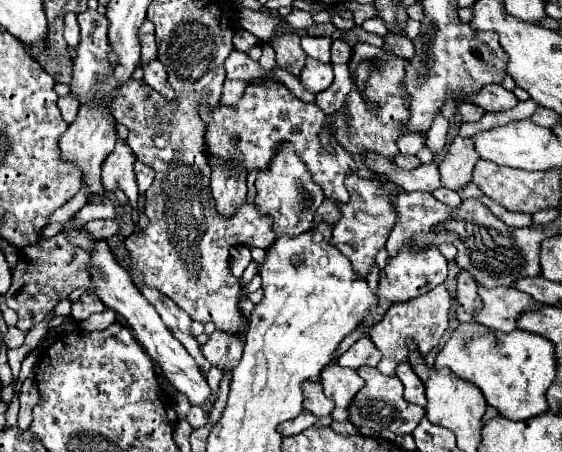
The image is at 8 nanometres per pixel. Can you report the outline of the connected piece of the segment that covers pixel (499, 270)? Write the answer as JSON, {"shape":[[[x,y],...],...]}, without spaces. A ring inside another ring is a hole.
{"shape":[[[403,191],[393,199],[391,205],[397,213],[397,221],[387,239],[389,257],[397,255],[401,247],[409,245],[409,239],[413,239],[413,243],[419,247],[457,241],[457,251],[461,253],[461,258],[456,258],[459,268],[469,272],[481,287],[513,287],[517,279],[541,275],[539,255],[535,253],[535,239],[541,239],[541,227],[507,227],[477,199],[467,199],[457,209],[451,209],[437,201],[431,193]],[[463,241],[469,241],[469,251],[465,249]]]}

